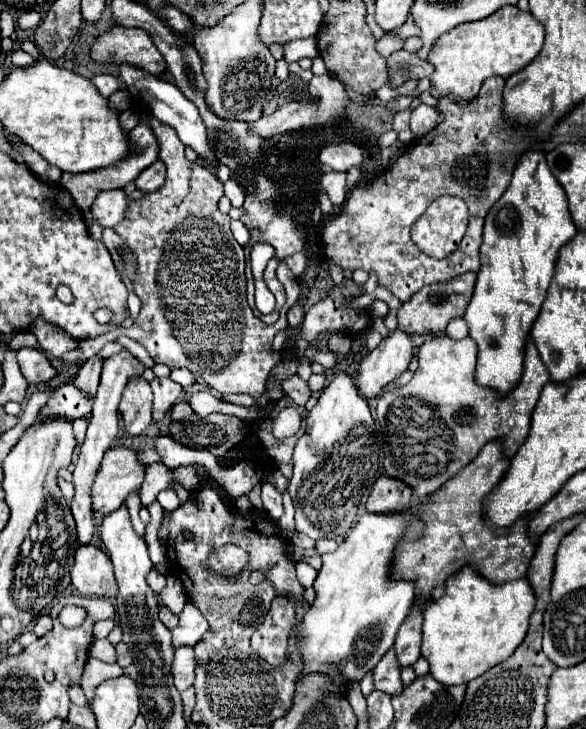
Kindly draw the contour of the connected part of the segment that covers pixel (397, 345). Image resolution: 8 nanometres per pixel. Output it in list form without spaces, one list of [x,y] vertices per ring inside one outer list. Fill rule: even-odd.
[[[394,329],[388,337],[382,339],[382,343],[370,351],[360,361],[356,387],[362,397],[378,397],[382,393],[382,387],[394,381],[402,371],[408,369],[408,363],[414,355],[412,335]]]

